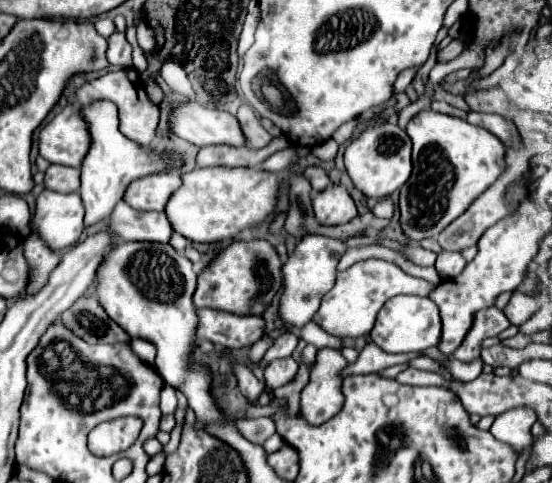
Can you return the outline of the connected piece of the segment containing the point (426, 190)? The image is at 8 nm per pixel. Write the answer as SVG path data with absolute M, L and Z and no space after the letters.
M420 111L414 115L406 133L414 145L414 169L400 189L400 221L412 241L422 241L436 237L504 173L504 143L482 127L436 111Z

